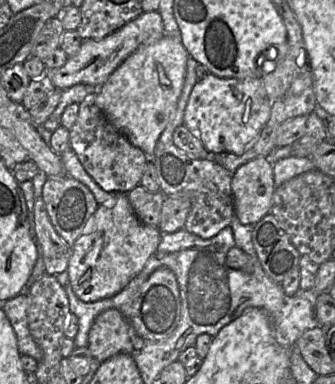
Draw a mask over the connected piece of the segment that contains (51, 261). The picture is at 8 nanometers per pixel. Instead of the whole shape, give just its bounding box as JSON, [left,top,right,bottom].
[34,197,72,275]

